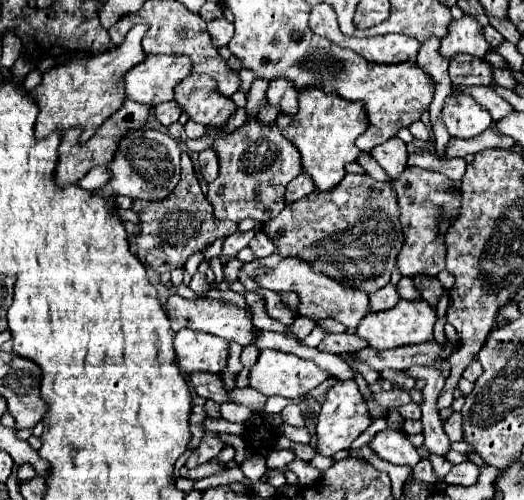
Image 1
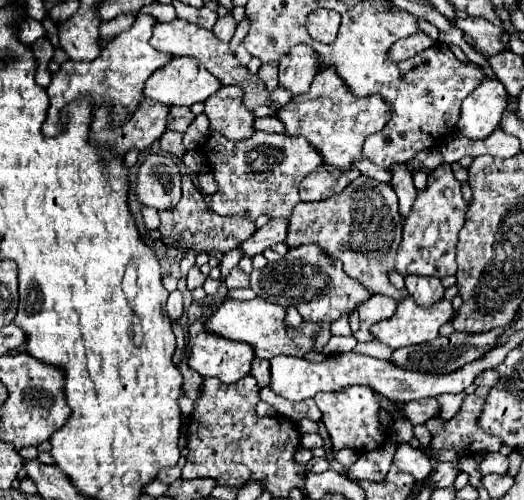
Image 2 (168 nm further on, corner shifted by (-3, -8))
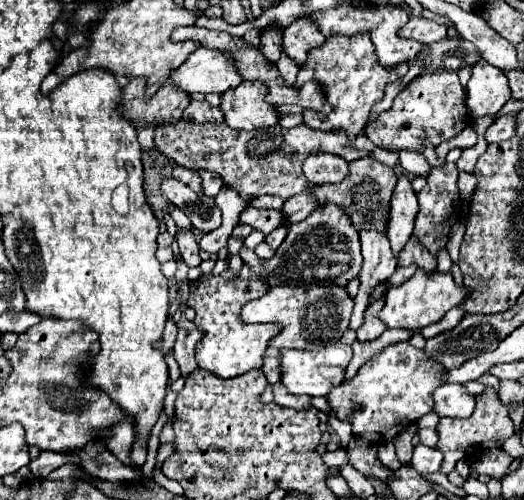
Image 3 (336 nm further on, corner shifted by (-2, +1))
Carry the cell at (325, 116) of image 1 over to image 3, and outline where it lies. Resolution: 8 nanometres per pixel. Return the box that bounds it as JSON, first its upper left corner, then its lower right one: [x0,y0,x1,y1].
[294,34,407,142]

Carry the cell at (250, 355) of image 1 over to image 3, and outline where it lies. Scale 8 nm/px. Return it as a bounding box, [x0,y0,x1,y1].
[261,348,281,384]

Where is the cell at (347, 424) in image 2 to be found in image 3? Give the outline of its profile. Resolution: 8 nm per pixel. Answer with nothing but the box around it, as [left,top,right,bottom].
[327,342,443,444]

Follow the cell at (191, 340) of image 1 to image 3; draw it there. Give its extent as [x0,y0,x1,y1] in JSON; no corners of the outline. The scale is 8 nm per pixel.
[187,264,281,378]

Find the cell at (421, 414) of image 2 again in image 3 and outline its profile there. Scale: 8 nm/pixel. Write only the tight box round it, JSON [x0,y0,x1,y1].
[433,384,475,418]

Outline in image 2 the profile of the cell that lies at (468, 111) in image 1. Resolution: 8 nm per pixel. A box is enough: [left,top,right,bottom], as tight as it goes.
[456,77,508,139]

